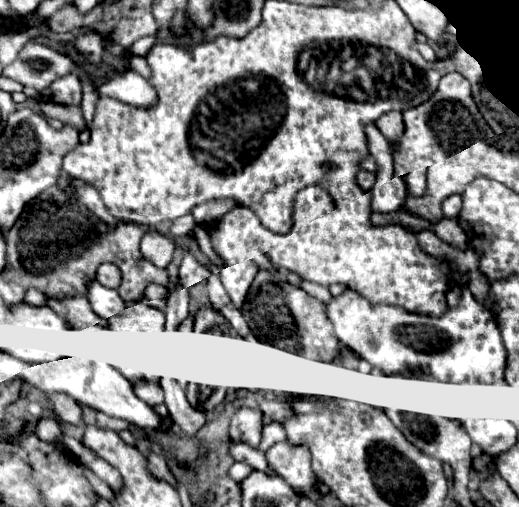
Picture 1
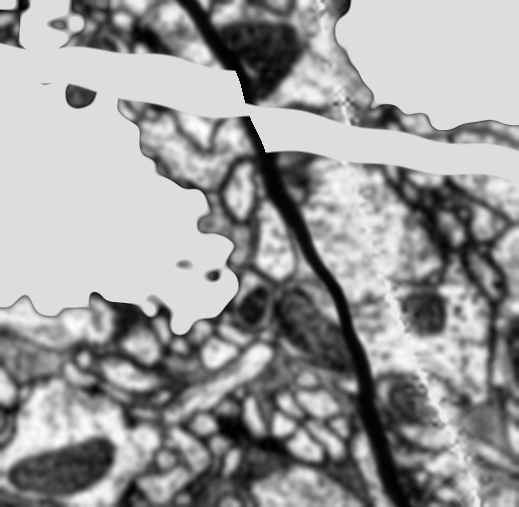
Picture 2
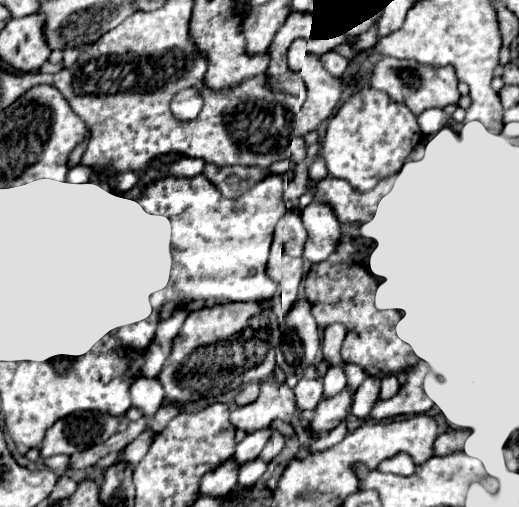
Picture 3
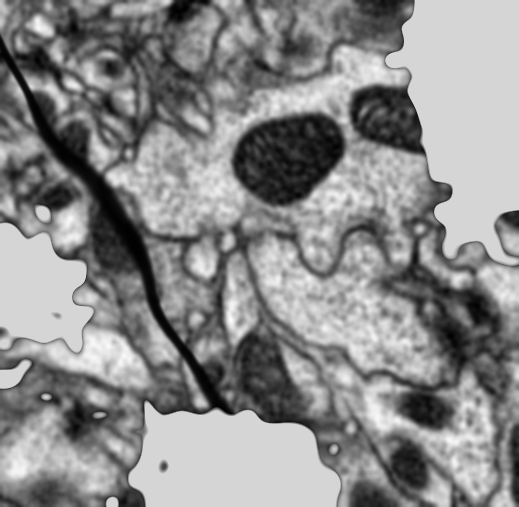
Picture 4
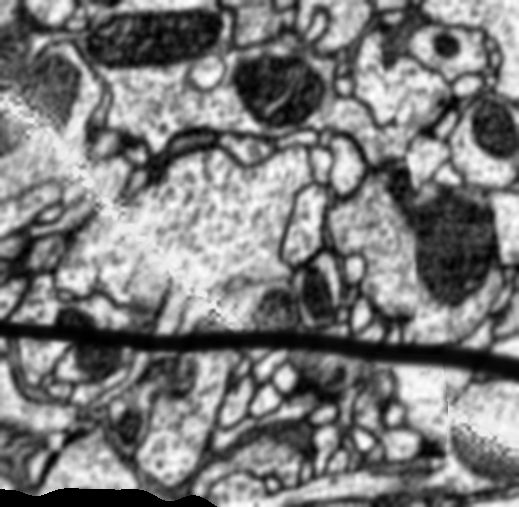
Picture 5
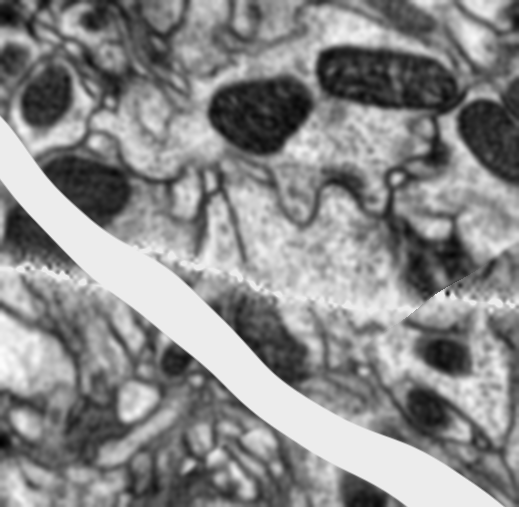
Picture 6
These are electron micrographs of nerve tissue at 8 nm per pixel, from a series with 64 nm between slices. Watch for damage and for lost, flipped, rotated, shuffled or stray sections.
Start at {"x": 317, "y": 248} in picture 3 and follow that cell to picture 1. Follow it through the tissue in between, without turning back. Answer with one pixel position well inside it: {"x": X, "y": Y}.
{"x": 157, "y": 245}

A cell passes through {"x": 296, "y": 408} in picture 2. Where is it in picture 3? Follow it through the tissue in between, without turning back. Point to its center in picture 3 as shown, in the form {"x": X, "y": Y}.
{"x": 249, "y": 449}

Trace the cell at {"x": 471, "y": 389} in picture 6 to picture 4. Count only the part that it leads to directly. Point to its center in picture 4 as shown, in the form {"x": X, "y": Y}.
{"x": 456, "y": 426}

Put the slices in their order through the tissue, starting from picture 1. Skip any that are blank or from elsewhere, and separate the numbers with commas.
1, 4, 6, 2, 5, 3

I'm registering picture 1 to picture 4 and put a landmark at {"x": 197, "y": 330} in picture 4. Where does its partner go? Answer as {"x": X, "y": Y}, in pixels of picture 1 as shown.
{"x": 196, "y": 291}

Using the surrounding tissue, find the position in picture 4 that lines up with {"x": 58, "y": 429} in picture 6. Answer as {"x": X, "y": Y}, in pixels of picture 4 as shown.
{"x": 138, "y": 406}

